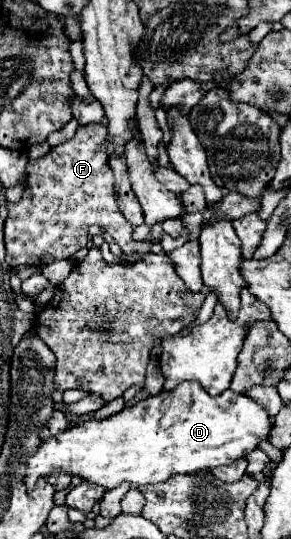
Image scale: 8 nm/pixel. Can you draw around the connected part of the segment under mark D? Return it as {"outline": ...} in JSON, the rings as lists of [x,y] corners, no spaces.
{"outline":[[[183,381],[173,391],[161,391],[155,397],[147,397],[135,407],[123,409],[109,419],[69,427],[61,435],[47,439],[45,443],[41,443],[39,451],[31,459],[27,459],[25,485],[27,491],[31,491],[39,477],[47,477],[55,469],[79,475],[85,481],[103,485],[105,489],[113,489],[123,481],[129,481],[137,487],[147,483],[161,483],[175,473],[195,473],[203,469],[215,469],[219,465],[231,465],[235,459],[247,457],[255,447],[259,447],[261,441],[269,439],[273,429],[275,421],[271,419],[267,409],[247,395],[225,389],[219,397],[211,397],[207,391],[203,391],[201,383]]]}

